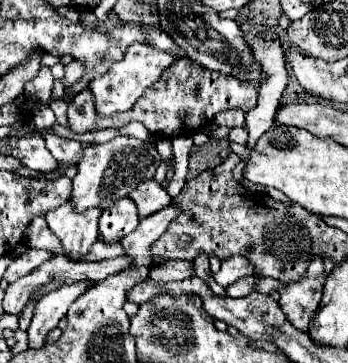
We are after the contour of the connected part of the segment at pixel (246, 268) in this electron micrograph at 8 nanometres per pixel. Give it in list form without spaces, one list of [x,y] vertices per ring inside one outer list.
[[[231,256],[231,260],[221,262],[221,270],[213,278],[217,284],[229,286],[243,276],[253,276],[253,274],[255,274],[255,268],[245,256]]]

